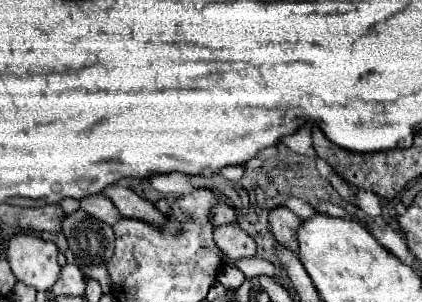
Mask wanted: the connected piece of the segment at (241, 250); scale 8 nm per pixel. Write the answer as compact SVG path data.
M239 225L215 227L215 245L231 259L255 257L255 241Z

